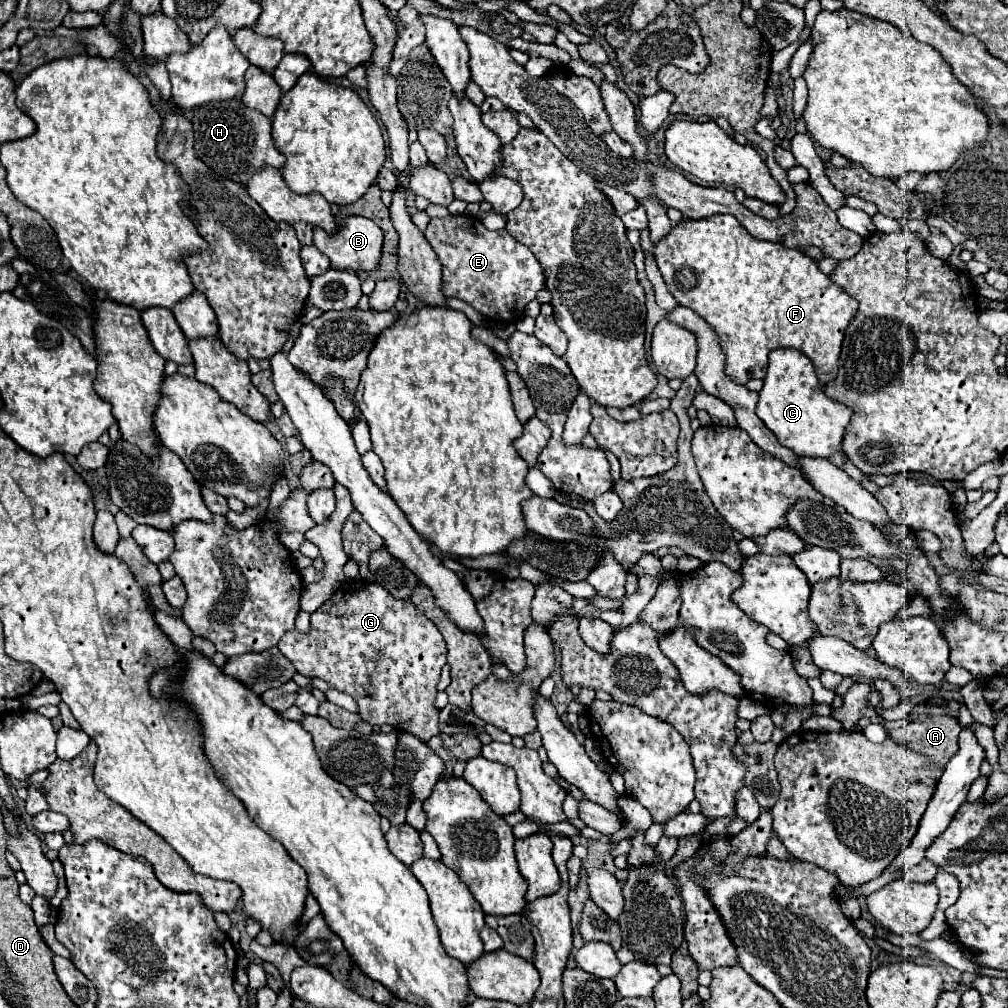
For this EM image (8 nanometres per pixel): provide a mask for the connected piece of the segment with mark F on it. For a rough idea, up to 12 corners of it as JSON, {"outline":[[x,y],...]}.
{"outline":[[734,216],[682,218],[654,256],[716,328],[724,372],[776,348],[836,378],[858,302]]}

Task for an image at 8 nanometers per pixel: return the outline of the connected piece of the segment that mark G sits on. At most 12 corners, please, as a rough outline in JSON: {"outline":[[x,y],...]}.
{"outline":[[344,582],[286,632],[302,676],[422,742],[446,642],[410,600]]}

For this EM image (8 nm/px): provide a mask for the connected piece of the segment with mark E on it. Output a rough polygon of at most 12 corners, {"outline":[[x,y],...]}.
{"outline":[[432,218],[442,290],[514,322],[544,288],[530,248],[476,218]]}

